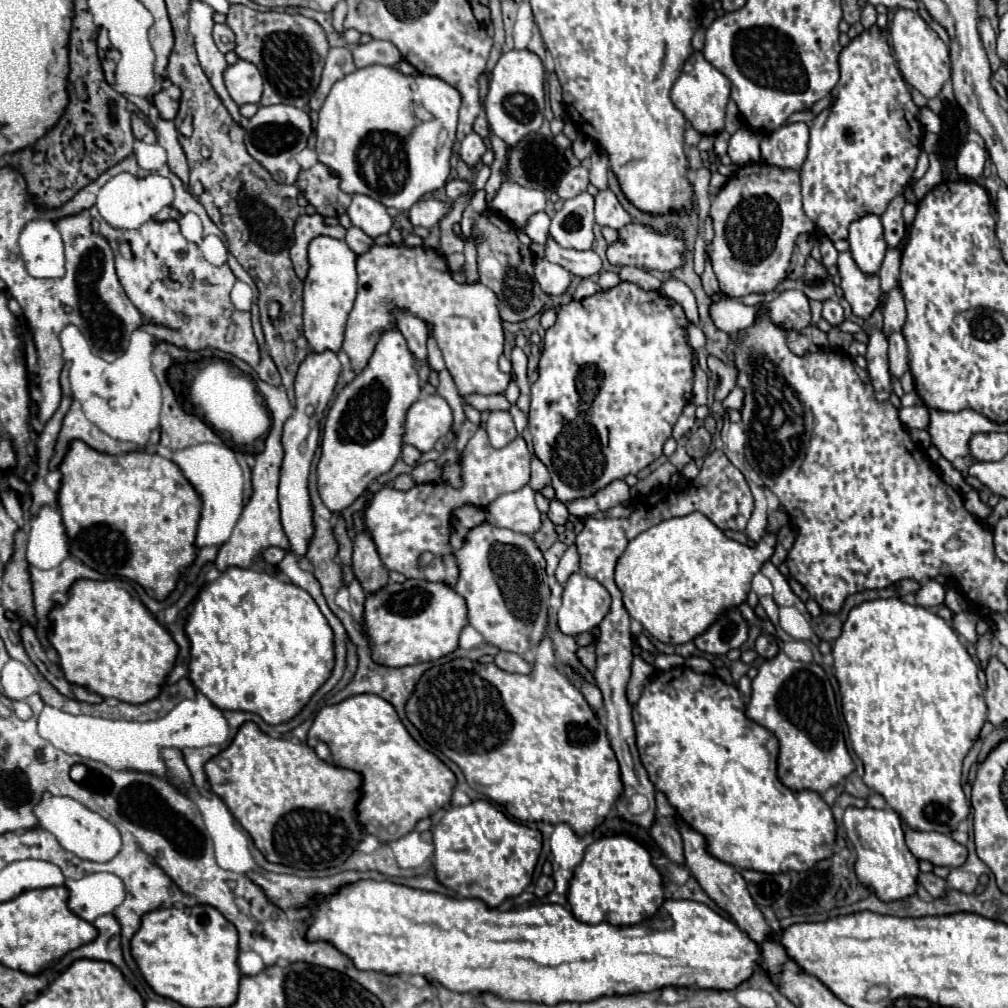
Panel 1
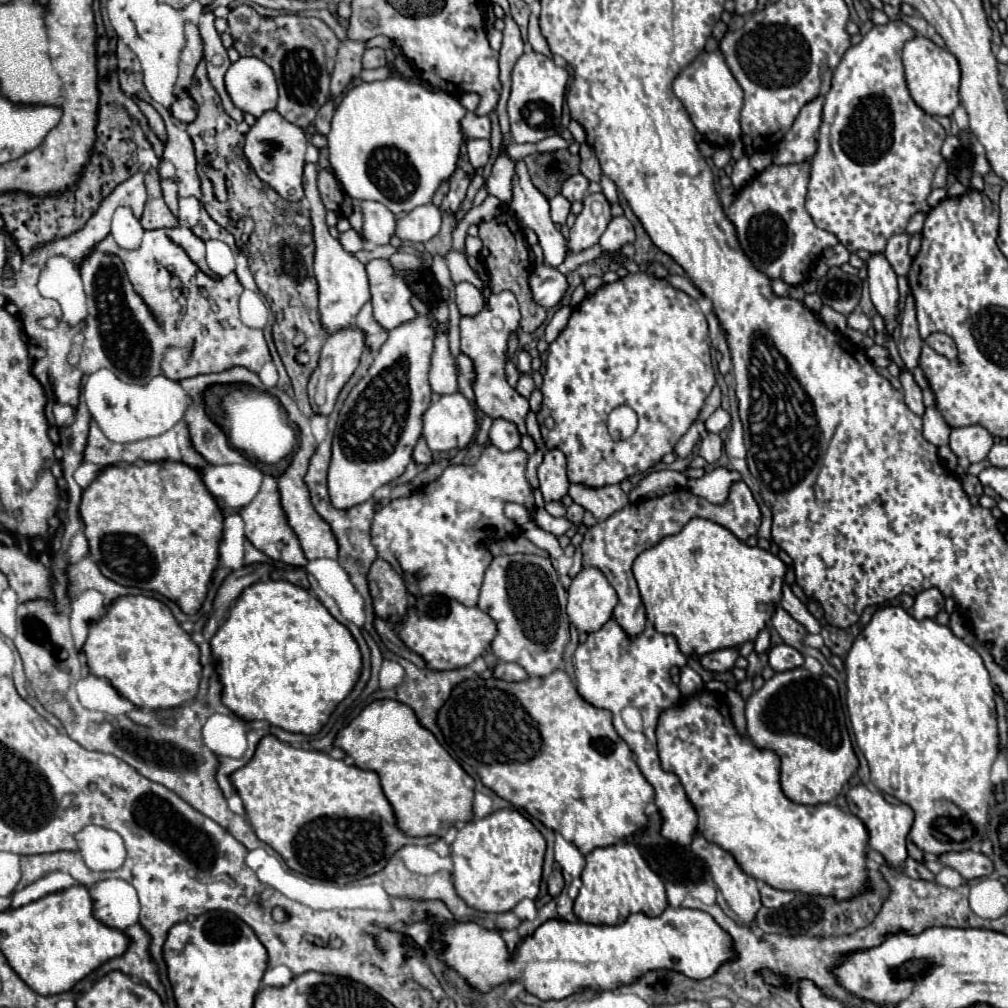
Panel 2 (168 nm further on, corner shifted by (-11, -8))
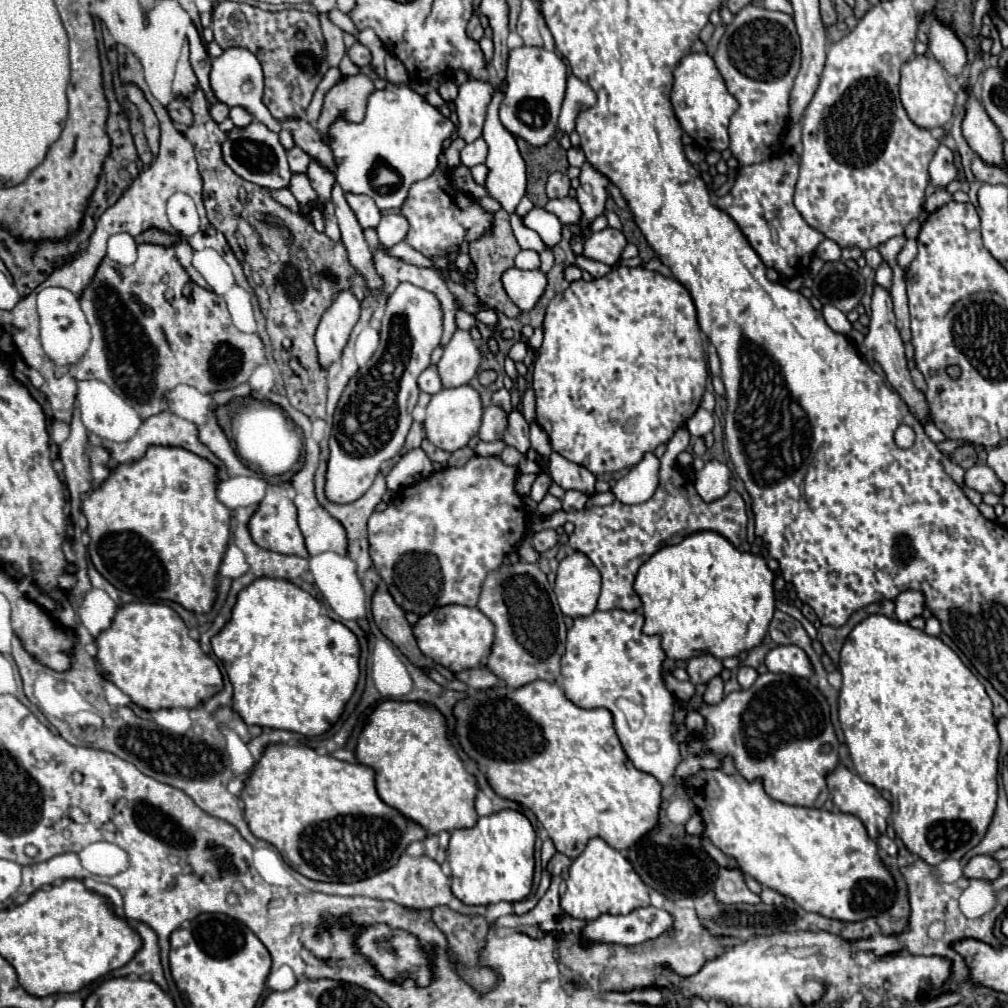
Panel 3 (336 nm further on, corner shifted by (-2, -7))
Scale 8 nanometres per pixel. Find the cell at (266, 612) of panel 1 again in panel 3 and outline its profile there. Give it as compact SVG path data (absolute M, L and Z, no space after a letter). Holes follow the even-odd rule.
M256 579L238 593L230 621L212 639L214 655L224 663L232 683L232 709L248 725L284 729L306 737L322 735L352 697L358 669L358 639L342 623L322 615L322 605L306 591L284 579Z

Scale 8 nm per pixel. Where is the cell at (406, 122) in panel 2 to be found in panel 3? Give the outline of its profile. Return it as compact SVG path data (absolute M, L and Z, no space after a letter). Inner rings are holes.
M386 81L384 89L374 89L366 101L364 121L352 123L344 115L338 115L328 129L328 139L332 155L336 161L336 181L346 193L368 195L374 199L378 209L390 211L400 209L408 197L408 189L426 177L430 177L438 167L438 157L442 145L454 133L454 123L450 117L442 115L434 105L430 105L422 95L418 95L410 83L390 83Z

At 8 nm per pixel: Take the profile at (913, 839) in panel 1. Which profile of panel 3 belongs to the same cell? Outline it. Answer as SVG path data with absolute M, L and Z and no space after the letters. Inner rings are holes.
M976 855L964 867L964 877L968 879L996 879L1000 875L1000 865L990 855Z

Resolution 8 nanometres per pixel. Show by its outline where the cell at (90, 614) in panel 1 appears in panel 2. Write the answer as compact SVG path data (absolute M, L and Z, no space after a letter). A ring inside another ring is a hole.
M117 598L107 608L107 614L89 626L89 636L81 650L87 654L89 672L111 680L121 696L139 708L177 708L199 692L203 674L199 646L181 628L169 606L155 598Z

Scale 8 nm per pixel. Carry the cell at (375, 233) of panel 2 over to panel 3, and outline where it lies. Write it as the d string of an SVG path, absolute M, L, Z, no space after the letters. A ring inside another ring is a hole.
M346 193L346 201L350 203L352 211L356 213L356 219L362 225L362 229L370 229L370 227L376 227L380 223L382 213L380 213L376 203L368 195Z

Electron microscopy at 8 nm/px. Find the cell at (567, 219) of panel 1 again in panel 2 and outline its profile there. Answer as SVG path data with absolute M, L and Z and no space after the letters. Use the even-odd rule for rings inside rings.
M601 192L585 196L583 204L585 208L577 216L575 226L569 234L569 248L573 252L581 252L595 246L611 220L611 206Z

